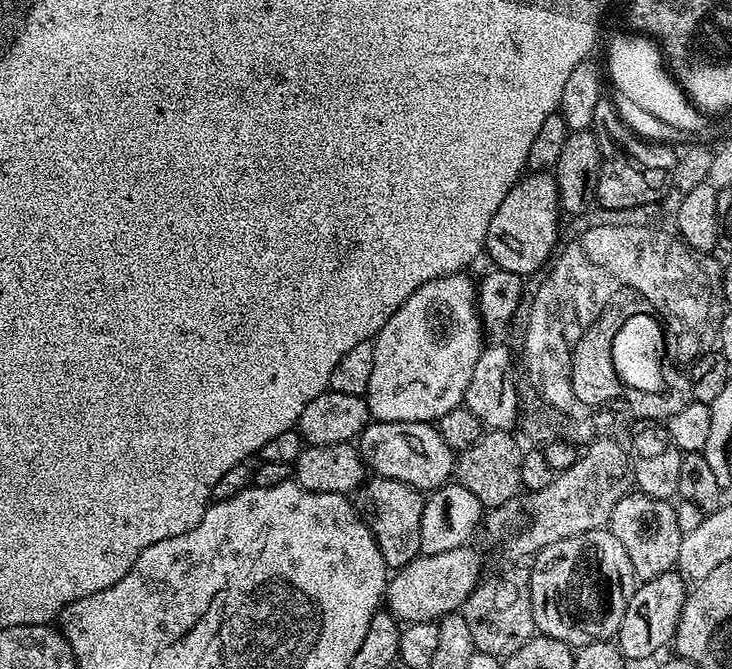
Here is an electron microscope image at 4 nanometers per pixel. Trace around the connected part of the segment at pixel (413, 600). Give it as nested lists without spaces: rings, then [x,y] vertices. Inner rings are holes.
[[[472,546],[446,550],[442,554],[419,555],[389,579],[386,608],[404,624],[439,621],[447,612],[463,609],[466,598],[482,579],[480,556]]]

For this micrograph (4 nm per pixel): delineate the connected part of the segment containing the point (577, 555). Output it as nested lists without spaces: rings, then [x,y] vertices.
[[[607,527],[590,530],[586,534],[578,534],[574,538],[566,538],[562,542],[546,546],[536,553],[531,561],[530,571],[530,598],[534,606],[537,633],[558,638],[558,642],[566,642],[573,649],[590,642],[613,639],[620,631],[626,606],[638,587],[634,566],[630,566],[630,558],[626,558],[622,542],[618,542],[618,538],[614,538]]]

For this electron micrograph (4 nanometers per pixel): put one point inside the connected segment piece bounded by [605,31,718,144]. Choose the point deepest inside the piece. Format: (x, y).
(637, 68)

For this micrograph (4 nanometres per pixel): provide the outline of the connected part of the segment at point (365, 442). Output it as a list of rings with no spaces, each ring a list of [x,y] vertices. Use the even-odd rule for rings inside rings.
[[[370,422],[358,437],[360,456],[364,467],[376,476],[385,476],[398,482],[406,482],[411,488],[429,493],[433,488],[441,488],[454,476],[454,453],[446,446],[446,438],[436,428],[435,423],[422,422]]]

